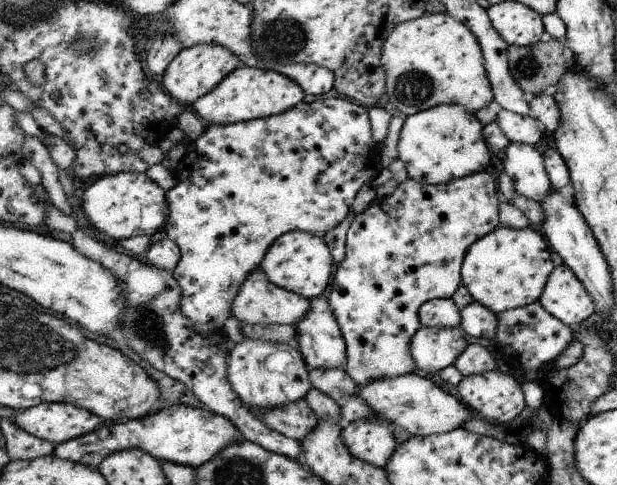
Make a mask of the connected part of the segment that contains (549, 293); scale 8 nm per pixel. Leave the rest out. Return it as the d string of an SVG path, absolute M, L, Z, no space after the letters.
M563 264L552 272L538 301L547 313L567 326L588 322L589 315L593 315L596 309L591 293L581 284L576 273Z

